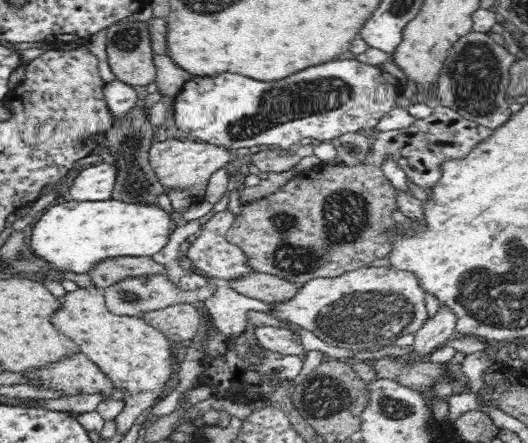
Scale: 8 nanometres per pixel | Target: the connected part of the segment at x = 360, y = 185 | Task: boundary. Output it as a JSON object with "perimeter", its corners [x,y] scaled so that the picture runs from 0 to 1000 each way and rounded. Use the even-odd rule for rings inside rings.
{"perimeter":[[[610,366],[559,393],[523,433],[462,460],[455,483],[443,485],[426,537],[477,582],[481,612],[517,619],[572,646],[597,628],[638,625],[680,607],[742,569],[750,542],[739,537],[746,528],[742,519],[752,515],[742,483],[754,472],[750,424],[722,377]]]}

